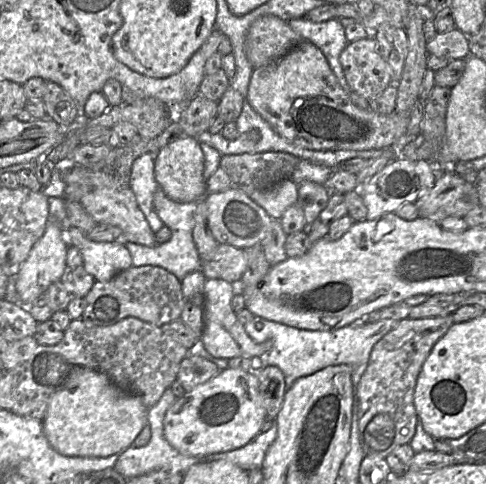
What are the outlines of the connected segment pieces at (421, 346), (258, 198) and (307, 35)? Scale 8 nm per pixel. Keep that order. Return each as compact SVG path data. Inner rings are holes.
M452 314L402 319L373 346L356 389L359 439L366 455L385 458L396 447L408 444L415 435L418 423L414 406L417 377L433 346L453 324Z
M285 179L268 189L255 190L249 197L273 219L280 219L284 211L297 202L298 184L291 179Z
M301 17L291 19L288 23L303 40L311 42L322 51L341 87L347 94L351 93L352 89L345 79L339 61L341 52L348 44L345 27L339 19L332 18L323 22L312 22Z

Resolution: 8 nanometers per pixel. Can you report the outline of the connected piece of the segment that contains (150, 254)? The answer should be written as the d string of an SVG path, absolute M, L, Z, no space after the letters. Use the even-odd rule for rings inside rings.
M158 188L153 198L154 210L164 225L170 229L171 237L168 241L152 247L126 242L125 246L131 255L133 266L159 266L174 274L180 281L191 272L202 271L202 262L192 235L196 205L197 202L176 202L170 199L162 189Z

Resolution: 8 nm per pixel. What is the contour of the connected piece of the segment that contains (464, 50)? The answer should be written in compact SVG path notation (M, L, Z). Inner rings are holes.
M458 29L437 33L426 43L427 68L435 72L453 60L466 59L469 55L469 38Z

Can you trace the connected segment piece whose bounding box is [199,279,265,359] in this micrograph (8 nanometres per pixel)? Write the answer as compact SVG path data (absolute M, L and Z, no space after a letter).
M206 279L205 282L203 331L199 340L205 349L216 358L230 359L238 356L252 358L265 353L261 344L254 342L246 333L244 325L238 321L231 307L235 288L223 279Z

